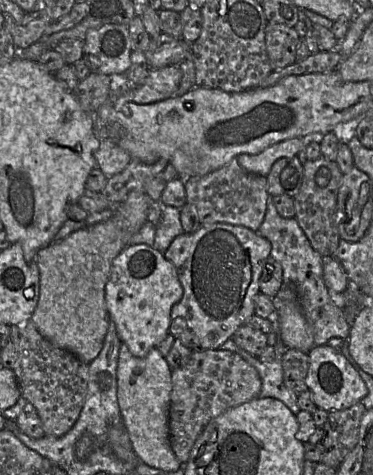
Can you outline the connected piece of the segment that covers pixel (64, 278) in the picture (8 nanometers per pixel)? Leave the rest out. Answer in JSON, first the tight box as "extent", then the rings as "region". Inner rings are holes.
{"extent":[30,190,153,364],"region":[[[134,190],[117,205],[108,220],[77,230],[61,241],[53,241],[36,254],[40,289],[39,300],[30,321],[52,344],[72,352],[86,364],[99,355],[107,333],[110,317],[106,306],[106,284],[112,262],[128,246],[130,238],[147,222],[148,211],[153,203],[145,191]]]}

